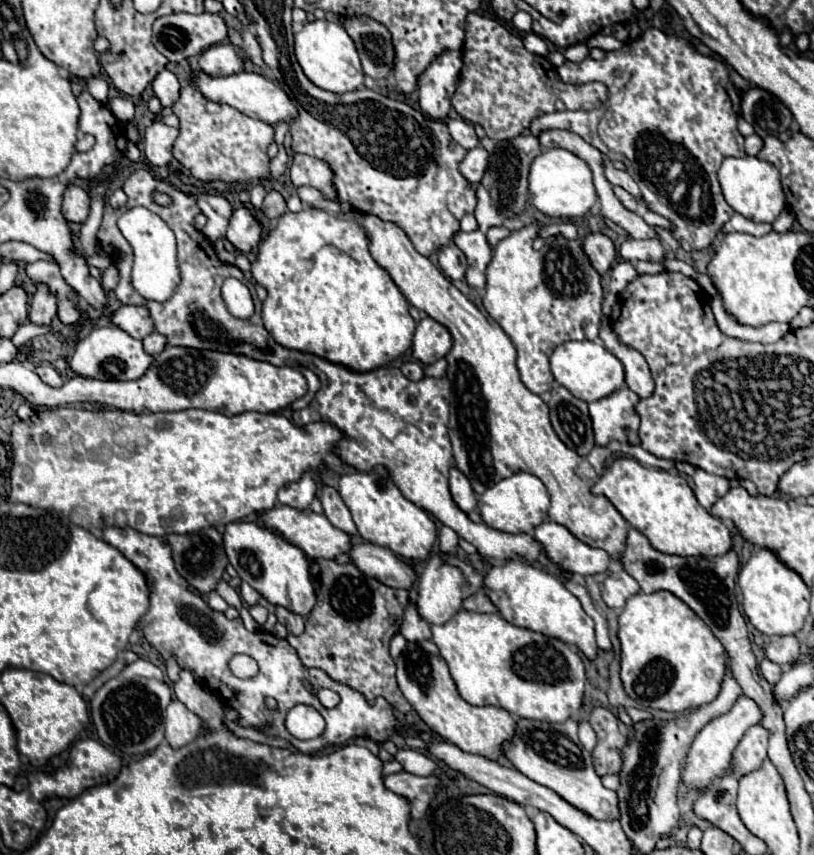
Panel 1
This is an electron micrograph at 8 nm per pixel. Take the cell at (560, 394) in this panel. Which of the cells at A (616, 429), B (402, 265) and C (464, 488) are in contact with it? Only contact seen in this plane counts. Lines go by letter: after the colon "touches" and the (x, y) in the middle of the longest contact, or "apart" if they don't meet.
A: touches (591, 424)
B: touches (559, 437)
C: apart

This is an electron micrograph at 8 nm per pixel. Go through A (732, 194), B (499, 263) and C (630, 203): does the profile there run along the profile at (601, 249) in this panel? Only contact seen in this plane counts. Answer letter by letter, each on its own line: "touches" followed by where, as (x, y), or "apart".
A: apart
B: touches (590, 261)
C: apart

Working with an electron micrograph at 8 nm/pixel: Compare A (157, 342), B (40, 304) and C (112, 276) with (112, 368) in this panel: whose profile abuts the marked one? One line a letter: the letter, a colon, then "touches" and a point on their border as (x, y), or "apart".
A: touches (144, 350)
B: apart
C: apart

